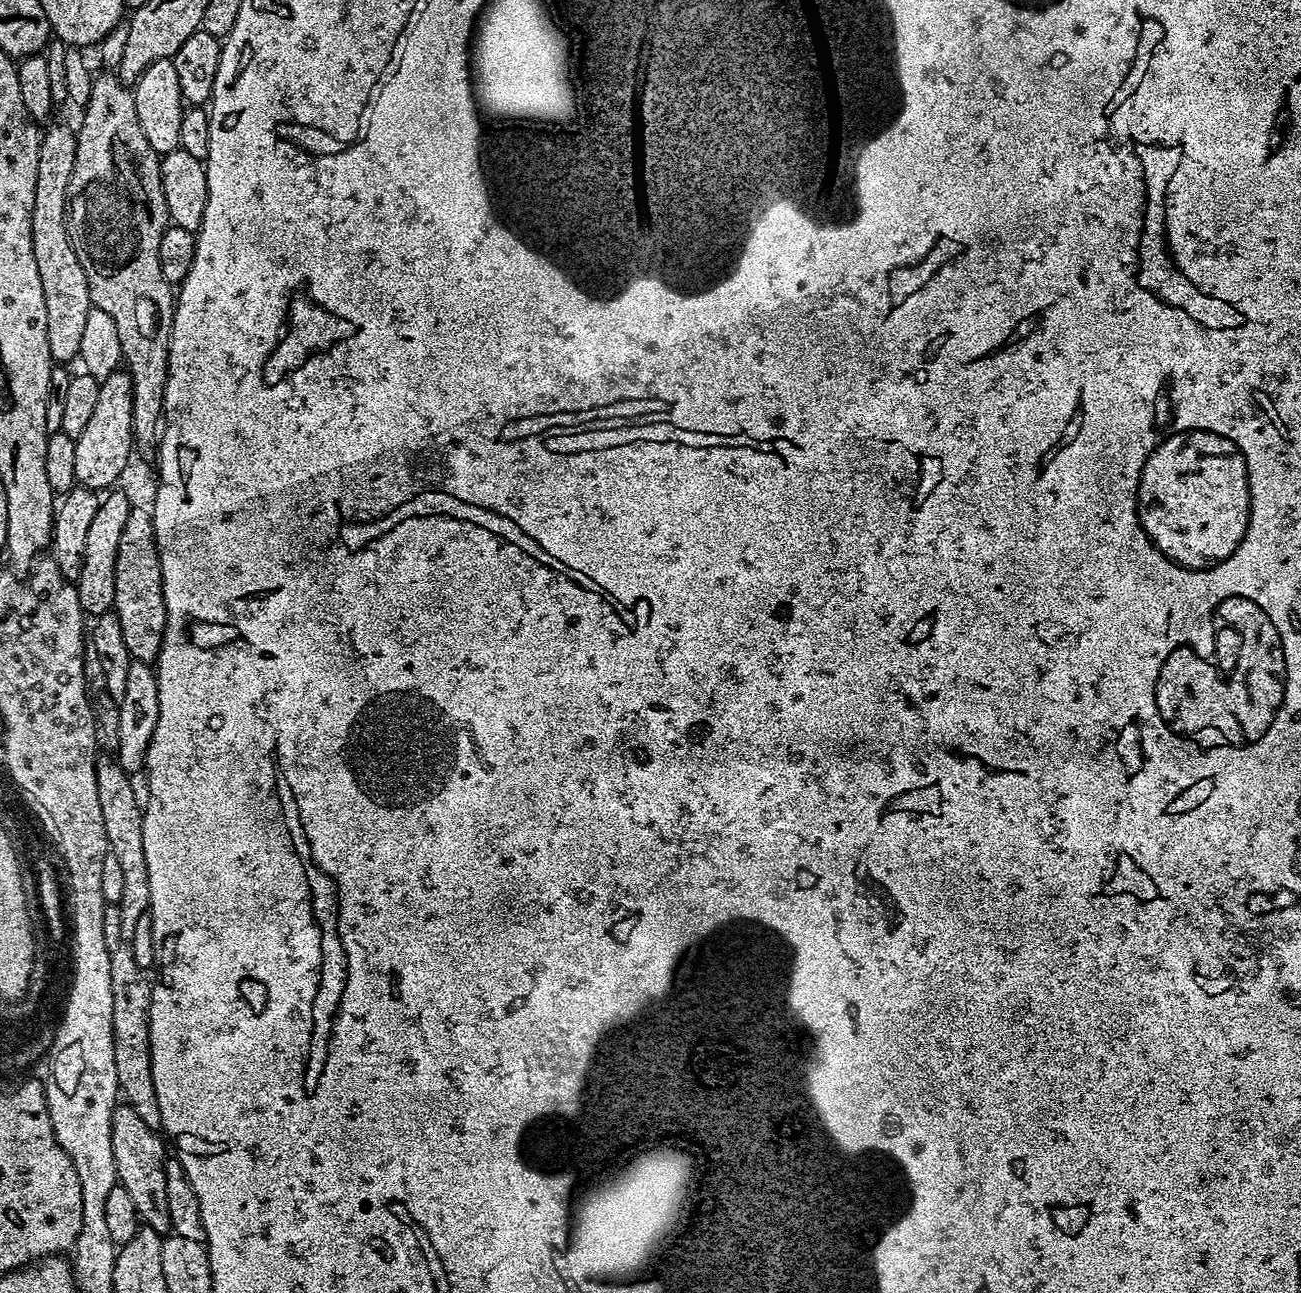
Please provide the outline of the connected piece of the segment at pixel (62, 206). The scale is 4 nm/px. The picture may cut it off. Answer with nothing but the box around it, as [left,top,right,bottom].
[32,123,93,361]

